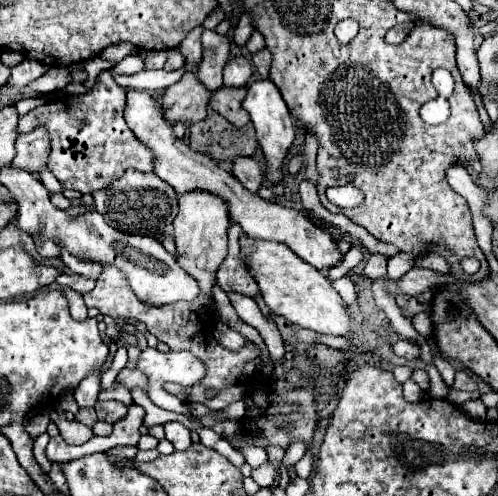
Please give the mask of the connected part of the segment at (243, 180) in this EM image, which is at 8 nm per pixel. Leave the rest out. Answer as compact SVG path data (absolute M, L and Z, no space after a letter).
M242 156L234 158L230 172L250 192L258 192L262 180L264 180L264 172L262 172L260 164L254 158L242 158Z

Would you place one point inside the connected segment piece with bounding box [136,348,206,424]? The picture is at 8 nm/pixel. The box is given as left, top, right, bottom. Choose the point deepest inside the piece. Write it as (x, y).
(184, 368)

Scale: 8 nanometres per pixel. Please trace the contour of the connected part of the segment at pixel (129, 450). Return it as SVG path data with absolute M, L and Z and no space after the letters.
M117 446L108 451L106 454L112 457L123 457L130 461L133 461L138 453L138 448L136 446Z

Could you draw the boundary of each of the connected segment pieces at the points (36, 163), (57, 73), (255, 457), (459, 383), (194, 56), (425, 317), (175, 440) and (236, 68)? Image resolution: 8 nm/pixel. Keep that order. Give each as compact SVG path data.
M38 126L38 130L20 134L16 138L16 158L12 164L28 172L40 172L46 166L48 156L50 156L48 132L44 130L44 126Z
M56 66L56 68L50 68L42 78L34 80L34 82L30 84L30 88L36 90L38 94L48 94L48 92L64 90L68 84L72 84L72 76L70 76L68 68Z
M244 448L244 458L246 458L246 462L252 466L252 468L258 468L258 466L262 466L264 462L268 462L268 454L262 450L262 448Z
M458 370L452 388L456 388L456 390L466 390L466 392L474 392L474 390L476 390L476 380L470 378L464 370Z
M198 26L196 30L192 30L184 40L182 44L178 46L178 50L182 52L182 56L186 58L186 62L200 62L202 58L202 42L200 42L200 36L204 32L204 26Z
M421 312L414 318L414 328L422 334L422 336L430 336L432 334L432 320L430 320L430 312Z
M172 422L172 438L166 438L174 444L176 450L186 450L192 442L190 442L190 430L178 422Z
M244 56L232 58L224 68L224 84L226 86L246 86L252 76L252 62Z

